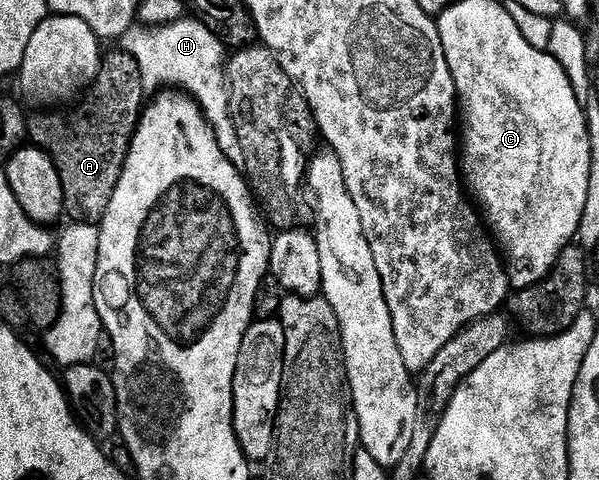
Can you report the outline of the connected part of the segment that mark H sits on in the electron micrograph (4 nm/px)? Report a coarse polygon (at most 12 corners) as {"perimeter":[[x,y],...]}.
{"perimeter":[[198,20],[134,26],[154,89],[189,93],[224,158],[245,169],[226,86],[228,48]]}

